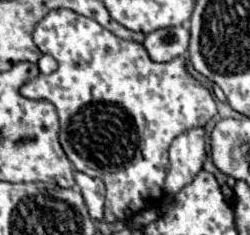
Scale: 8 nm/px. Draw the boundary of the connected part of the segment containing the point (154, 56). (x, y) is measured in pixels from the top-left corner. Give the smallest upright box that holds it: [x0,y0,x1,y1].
[143,26,189,62]

